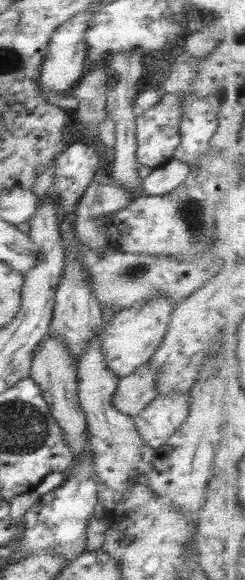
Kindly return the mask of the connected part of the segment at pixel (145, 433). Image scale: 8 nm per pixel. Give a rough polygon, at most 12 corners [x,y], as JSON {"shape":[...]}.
{"shape":[[188,395],[155,397],[133,418],[157,449],[189,414]]}

